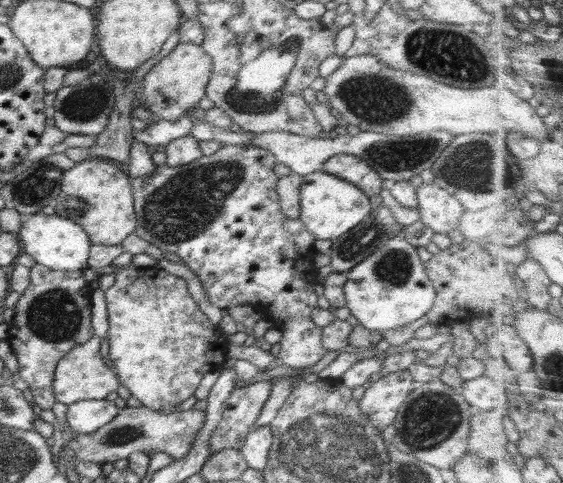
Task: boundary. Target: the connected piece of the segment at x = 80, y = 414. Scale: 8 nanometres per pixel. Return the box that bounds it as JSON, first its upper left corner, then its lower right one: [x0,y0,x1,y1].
[67,399,120,434]

